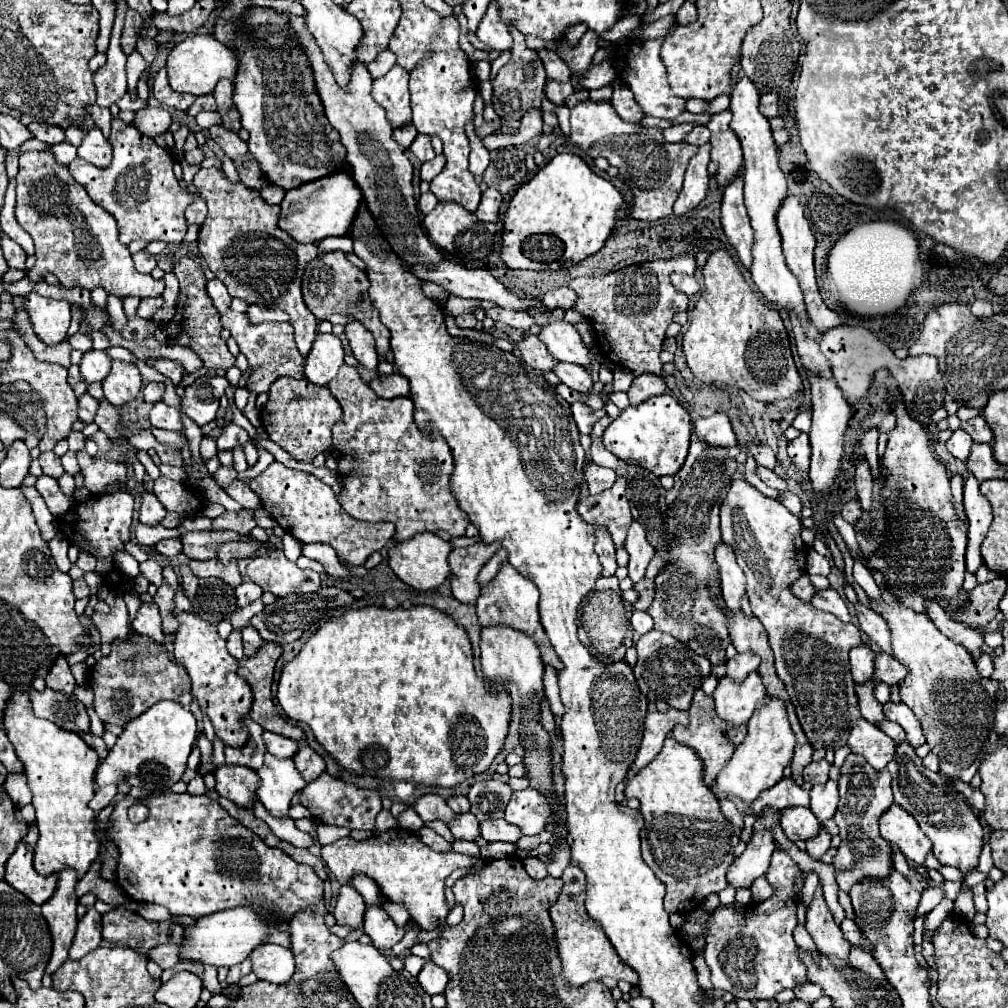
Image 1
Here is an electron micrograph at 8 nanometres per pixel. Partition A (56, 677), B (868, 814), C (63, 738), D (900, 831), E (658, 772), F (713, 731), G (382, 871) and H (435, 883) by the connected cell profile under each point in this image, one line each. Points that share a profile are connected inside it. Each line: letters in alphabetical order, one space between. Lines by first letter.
A
B
C
D
E
F
G H

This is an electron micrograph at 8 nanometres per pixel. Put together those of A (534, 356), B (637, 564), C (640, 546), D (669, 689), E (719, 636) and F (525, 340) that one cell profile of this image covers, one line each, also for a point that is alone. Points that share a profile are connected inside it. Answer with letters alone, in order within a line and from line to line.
A F
B C
D
E

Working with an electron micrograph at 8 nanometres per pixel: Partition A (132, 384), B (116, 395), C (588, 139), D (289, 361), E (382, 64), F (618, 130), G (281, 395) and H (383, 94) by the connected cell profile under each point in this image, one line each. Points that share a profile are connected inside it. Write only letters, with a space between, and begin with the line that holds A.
A B
C F
D
E
G
H

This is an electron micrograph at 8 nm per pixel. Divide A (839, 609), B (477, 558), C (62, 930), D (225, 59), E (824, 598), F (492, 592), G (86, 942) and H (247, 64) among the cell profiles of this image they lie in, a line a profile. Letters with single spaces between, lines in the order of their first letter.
A E
B
C
D
F
G
H

